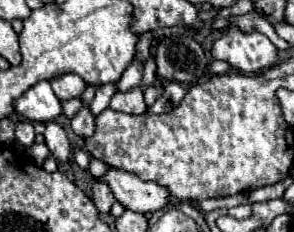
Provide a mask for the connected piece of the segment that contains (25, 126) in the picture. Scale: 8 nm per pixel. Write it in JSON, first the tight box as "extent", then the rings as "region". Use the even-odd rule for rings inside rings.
{"extent":[16,121,36,147],"region":[[[20,121],[16,125],[16,141],[24,147],[32,147],[34,145],[34,139],[36,139],[36,133],[34,133],[34,127],[30,121]]]}

